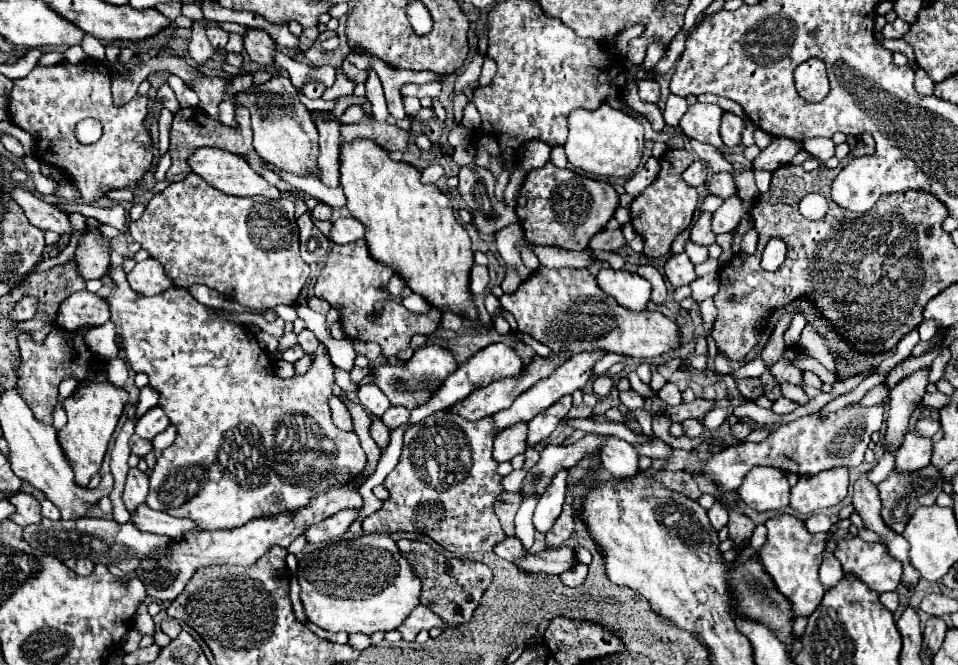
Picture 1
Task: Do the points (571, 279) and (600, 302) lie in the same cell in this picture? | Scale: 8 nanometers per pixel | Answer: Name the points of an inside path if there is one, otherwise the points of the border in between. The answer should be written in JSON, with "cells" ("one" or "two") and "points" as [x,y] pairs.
{"cells":"one","points":[[588,291]]}

